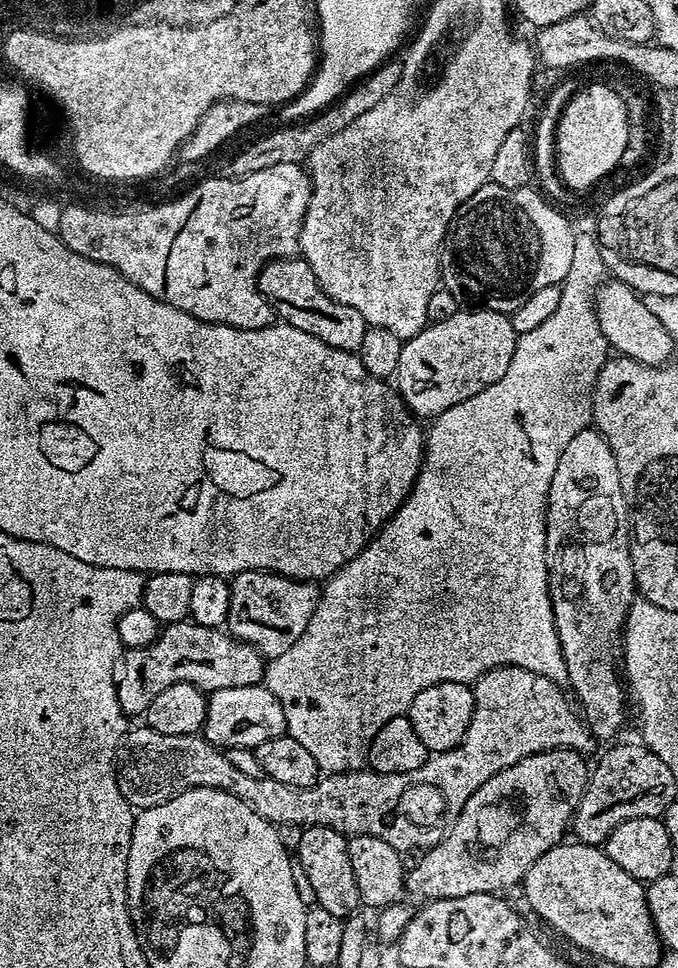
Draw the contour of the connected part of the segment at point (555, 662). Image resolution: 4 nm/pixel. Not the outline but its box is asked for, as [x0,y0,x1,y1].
[263,247,610,774]

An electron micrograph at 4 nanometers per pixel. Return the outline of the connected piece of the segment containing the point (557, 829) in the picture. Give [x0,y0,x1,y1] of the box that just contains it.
[404,748,590,901]

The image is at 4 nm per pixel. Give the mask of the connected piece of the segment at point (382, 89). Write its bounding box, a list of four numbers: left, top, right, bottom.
[229,58,404,179]

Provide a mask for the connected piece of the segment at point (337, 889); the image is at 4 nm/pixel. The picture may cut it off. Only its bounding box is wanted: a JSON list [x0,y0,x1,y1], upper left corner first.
[294,824,361,920]

